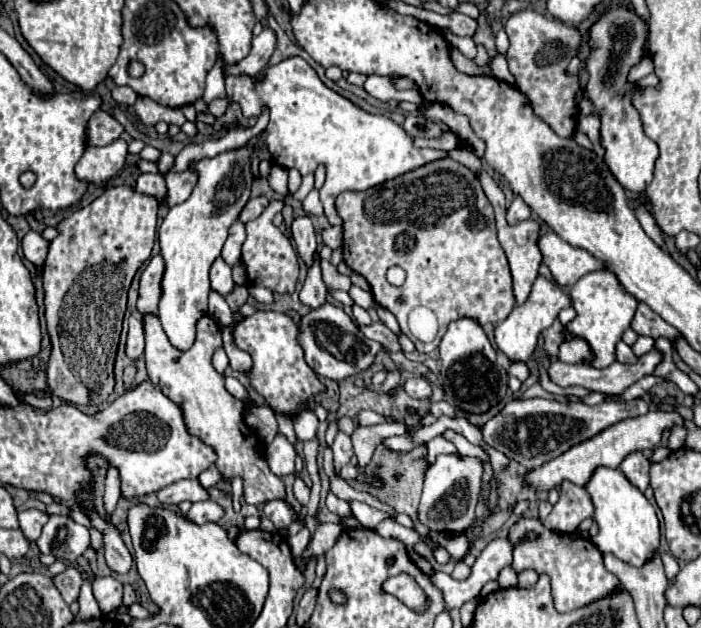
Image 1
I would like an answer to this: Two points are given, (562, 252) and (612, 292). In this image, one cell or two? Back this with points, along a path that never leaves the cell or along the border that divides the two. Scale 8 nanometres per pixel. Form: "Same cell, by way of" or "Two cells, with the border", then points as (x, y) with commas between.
Two cells, with the border (568, 292), (581, 277), (595, 271), (600, 271), (605, 267)

